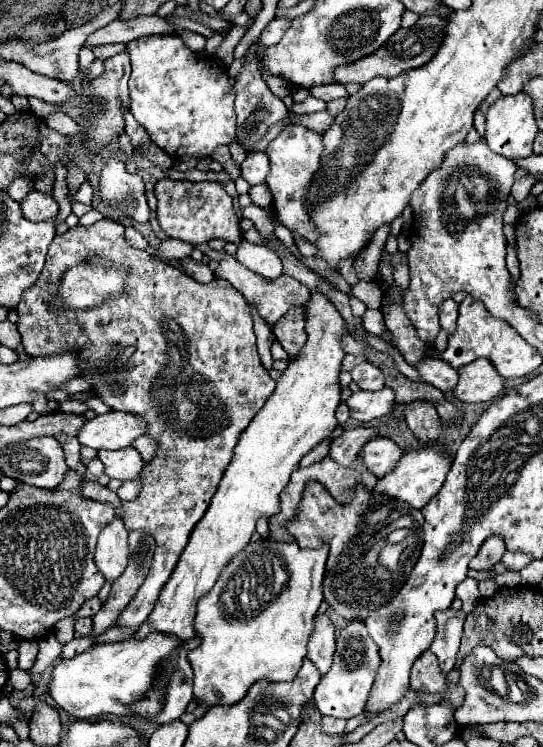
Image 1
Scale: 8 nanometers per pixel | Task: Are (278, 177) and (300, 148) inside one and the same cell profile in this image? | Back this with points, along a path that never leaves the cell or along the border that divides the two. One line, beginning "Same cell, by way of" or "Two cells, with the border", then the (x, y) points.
Same cell, by way of (289, 162)

